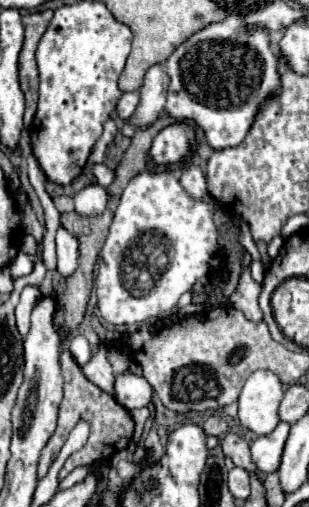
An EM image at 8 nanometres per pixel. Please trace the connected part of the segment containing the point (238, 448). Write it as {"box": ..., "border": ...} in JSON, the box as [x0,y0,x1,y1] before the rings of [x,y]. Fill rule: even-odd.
{"box":[220,432,264,482],"border":[[[228,432],[228,434],[220,440],[220,446],[222,446],[224,454],[230,456],[236,466],[240,466],[240,468],[244,468],[244,470],[248,470],[248,472],[254,472],[254,474],[264,482],[264,474],[256,468],[254,460],[250,458],[250,446],[248,446],[248,442],[246,442],[242,436],[238,436],[238,434],[234,434],[234,432]]]}

